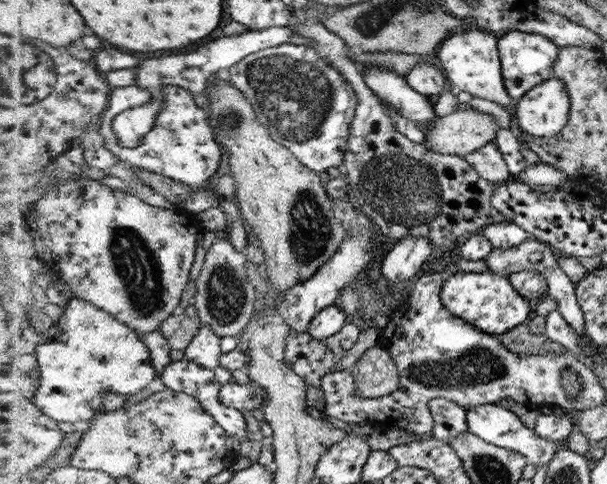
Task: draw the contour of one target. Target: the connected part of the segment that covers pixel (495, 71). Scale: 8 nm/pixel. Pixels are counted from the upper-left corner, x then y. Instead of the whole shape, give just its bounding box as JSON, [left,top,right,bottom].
[438,30,539,165]

